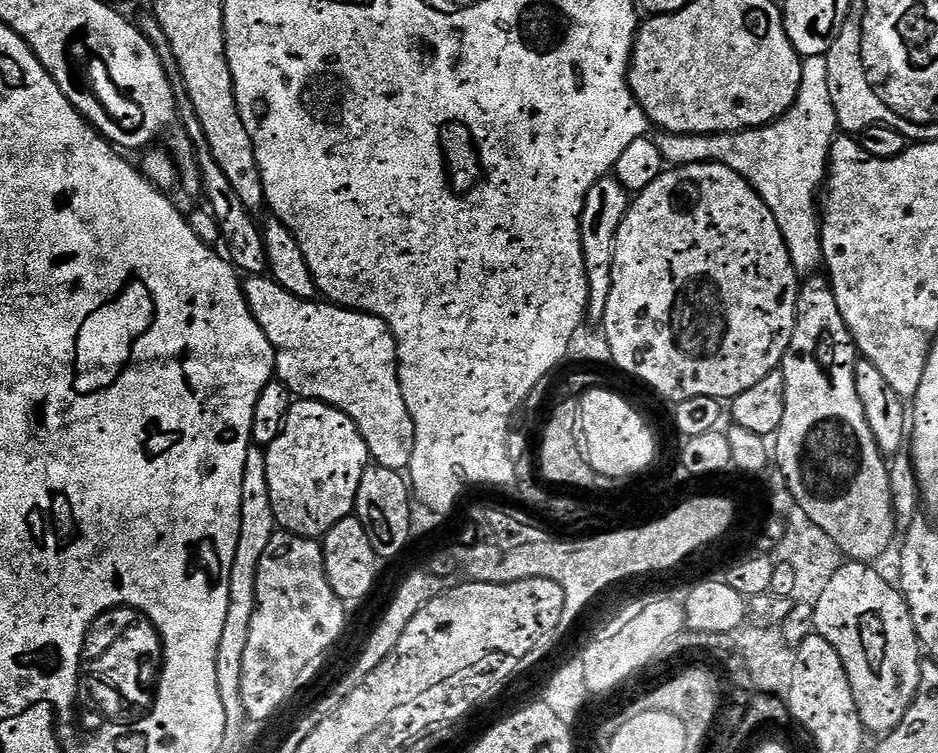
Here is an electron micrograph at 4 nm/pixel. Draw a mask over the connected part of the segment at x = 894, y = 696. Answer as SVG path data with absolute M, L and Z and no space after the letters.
M864 562L841 564L838 574L830 578L830 586L822 590L822 598L818 598L814 606L813 622L815 635L826 638L826 642L838 650L842 666L846 666L846 678L850 678L850 690L854 690L854 702L865 729L869 733L887 734L900 725L902 718L906 718L906 710L910 710L918 694L922 645L899 587L895 583L887 584L872 568L875 567Z

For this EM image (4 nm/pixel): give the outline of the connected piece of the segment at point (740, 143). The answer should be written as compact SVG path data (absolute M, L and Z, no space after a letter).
M810 56L803 61L804 69L802 70L802 86L798 90L798 98L794 102L794 106L785 115L780 116L777 120L773 120L770 124L764 124L760 128L753 128L747 132L716 132L712 136L678 136L675 134L664 134L659 137L658 143L665 161L669 165L679 166L681 164L721 164L722 166L730 166L730 170L734 170L740 177L748 181L751 188L756 191L762 198L762 202L766 202L766 206L770 206L770 214L774 214L774 222L778 222L778 230L782 230L782 242L786 242L786 250L790 254L790 262L796 267L797 273L812 274L823 265L824 255L822 254L822 242L820 241L820 225L822 223L821 213L818 211L818 196L816 200L816 191L821 191L822 185L825 183L828 174L828 155L832 149L832 143L838 135L838 125L836 123L836 111L834 110L834 102L830 98L830 78L828 77L828 58L827 56Z

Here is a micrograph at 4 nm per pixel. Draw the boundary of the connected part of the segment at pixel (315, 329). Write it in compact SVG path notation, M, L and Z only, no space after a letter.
M249 275L243 281L244 297L254 314L254 318L262 326L262 330L268 335L270 346L276 352L275 375L283 383L293 397L302 400L321 400L323 404L333 404L342 414L346 414L358 426L362 438L368 447L369 457L375 463L386 466L390 470L403 473L408 467L410 458L414 454L414 418L410 418L410 410L406 410L406 398L402 398L402 386L400 385L400 375L398 374L398 364L396 362L396 339L392 337L387 322L380 316L374 316L370 312L357 312L355 308L342 308L339 304L331 302L317 302L316 300L303 300L288 293L278 281L272 279L271 275Z

